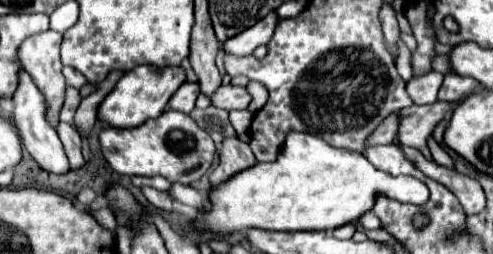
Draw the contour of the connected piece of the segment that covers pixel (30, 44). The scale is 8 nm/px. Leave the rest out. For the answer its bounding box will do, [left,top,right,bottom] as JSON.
[18,31,66,127]

